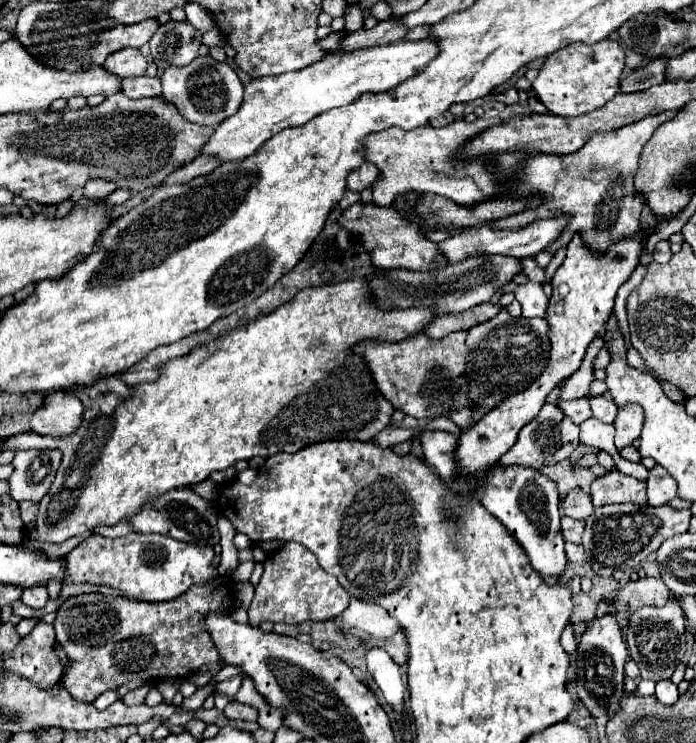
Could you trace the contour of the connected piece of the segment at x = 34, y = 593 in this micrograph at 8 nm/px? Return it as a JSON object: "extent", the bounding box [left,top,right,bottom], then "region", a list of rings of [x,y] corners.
{"extent":[21,586,49,608],"region":[[[45,586],[25,588],[23,590],[23,596],[21,596],[21,602],[27,604],[27,606],[31,606],[31,608],[43,608],[47,600],[49,600],[49,594],[47,594]]]}

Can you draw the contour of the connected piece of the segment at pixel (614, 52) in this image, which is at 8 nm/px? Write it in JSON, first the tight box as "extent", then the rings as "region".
{"extent":[533,40,625,118],"region":[[[601,40],[591,46],[575,42],[569,48],[547,56],[537,80],[533,82],[533,90],[537,92],[537,98],[545,104],[549,114],[563,118],[583,116],[603,108],[615,96],[615,92],[619,90],[623,66],[625,54],[615,40]]]}

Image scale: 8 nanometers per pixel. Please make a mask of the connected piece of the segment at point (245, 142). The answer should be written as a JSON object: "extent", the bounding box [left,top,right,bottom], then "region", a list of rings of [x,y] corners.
{"extent":[203,40,439,162],"region":[[[397,40],[385,46],[371,46],[371,48],[359,48],[359,50],[351,50],[351,52],[329,52],[319,64],[311,64],[299,72],[285,72],[283,76],[269,76],[269,78],[259,78],[259,80],[251,80],[245,86],[245,96],[243,96],[243,104],[239,106],[239,110],[235,112],[235,116],[229,116],[227,120],[223,120],[223,124],[217,126],[217,130],[211,136],[211,142],[207,142],[203,146],[203,154],[213,154],[217,158],[221,158],[221,162],[227,160],[245,160],[247,156],[255,154],[269,138],[273,138],[275,134],[279,134],[285,128],[297,128],[307,124],[311,118],[333,110],[333,108],[341,108],[345,104],[355,102],[363,92],[373,92],[373,94],[381,94],[381,92],[389,92],[393,88],[397,88],[399,84],[403,84],[405,80],[421,74],[425,70],[425,66],[439,54],[439,44],[435,44],[435,40]]]}

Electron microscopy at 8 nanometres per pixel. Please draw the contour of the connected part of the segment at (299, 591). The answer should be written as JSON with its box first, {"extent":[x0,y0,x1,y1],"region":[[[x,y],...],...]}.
{"extent":[249,542,349,626],"region":[[[287,542],[283,544],[277,552],[273,552],[265,562],[263,562],[263,576],[255,588],[255,598],[249,606],[249,624],[259,626],[261,622],[287,622],[287,624],[301,624],[305,620],[331,620],[339,616],[349,604],[349,594],[345,588],[339,586],[335,576],[323,572],[311,552],[303,548],[297,542]]]}

